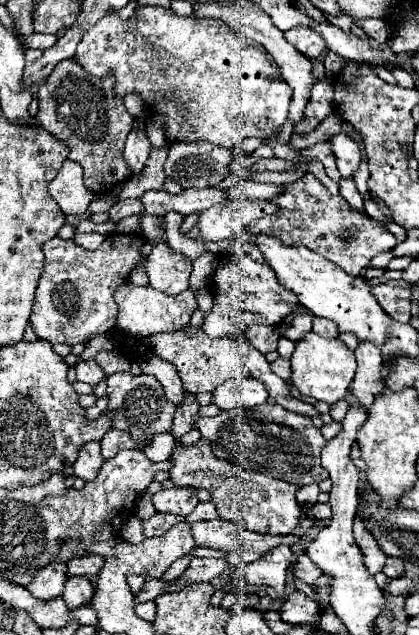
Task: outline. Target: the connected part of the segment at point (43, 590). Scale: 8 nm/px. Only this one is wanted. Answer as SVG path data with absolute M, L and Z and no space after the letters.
M52 561L34 575L34 579L28 583L28 591L32 591L32 595L36 595L38 599L54 599L62 595L66 579L68 579L66 561Z

